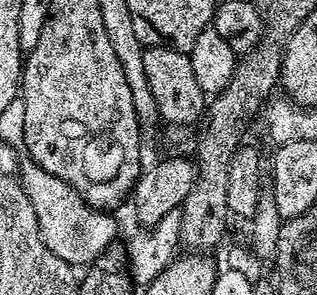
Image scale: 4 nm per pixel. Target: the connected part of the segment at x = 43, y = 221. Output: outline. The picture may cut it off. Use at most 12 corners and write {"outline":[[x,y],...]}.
{"outline":[[31,162],[20,180],[50,251],[89,266],[117,243],[111,211],[52,192]]}

